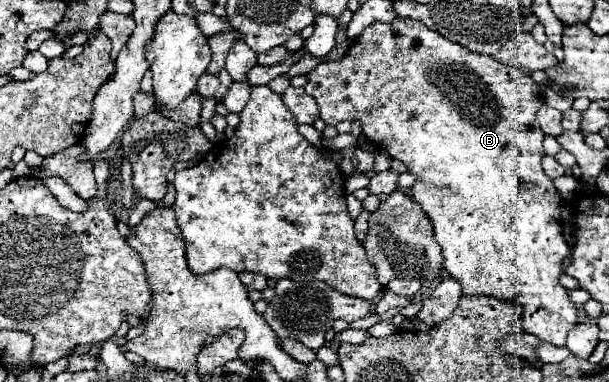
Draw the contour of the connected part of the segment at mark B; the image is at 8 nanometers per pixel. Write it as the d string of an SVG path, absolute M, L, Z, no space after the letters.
M396 19L392 23L374 23L360 37L356 37L346 51L344 59L340 61L328 61L320 63L314 71L308 73L308 83L304 85L306 93L316 99L320 107L320 119L326 125L338 125L342 121L360 121L364 129L364 137L376 147L376 149L388 149L388 155L392 159L398 159L406 165L406 169L416 175L416 183L410 189L412 201L416 201L428 219L432 221L434 227L434 237L442 247L442 255L446 259L444 267L446 271L462 283L462 293L464 295L488 295L504 301L514 301L520 305L518 321L516 327L520 333L530 333L536 335L540 341L562 347L566 343L566 333L578 323L578 309L570 301L568 291L560 285L560 275L562 275L562 261L570 255L570 247L562 237L562 221L560 221L560 203L562 197L558 195L552 179L548 179L542 171L540 159L546 155L542 149L544 133L538 127L536 113L544 103L542 93L538 91L536 83L532 81L530 71L516 69L510 65L504 65L488 55L472 53L468 47L462 47L458 43L452 43L450 39L442 37L438 31L426 29L420 21L404 21Z

